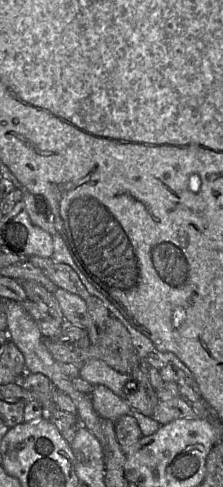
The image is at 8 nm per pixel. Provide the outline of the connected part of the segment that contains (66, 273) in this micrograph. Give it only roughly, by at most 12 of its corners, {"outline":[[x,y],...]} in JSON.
{"outline":[[51,257],[28,260],[59,288],[86,300],[91,294],[75,271]]}

